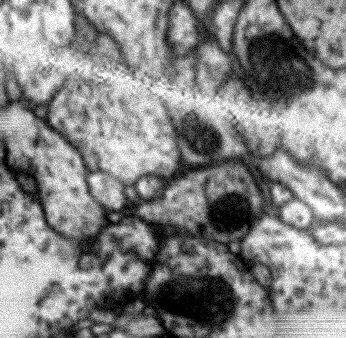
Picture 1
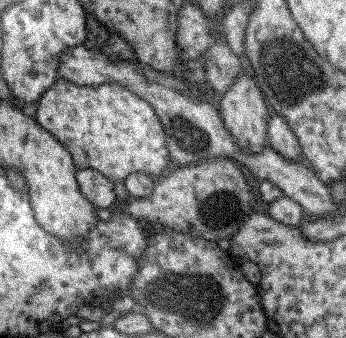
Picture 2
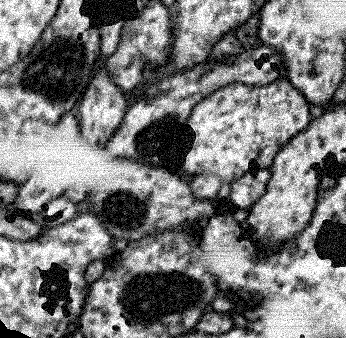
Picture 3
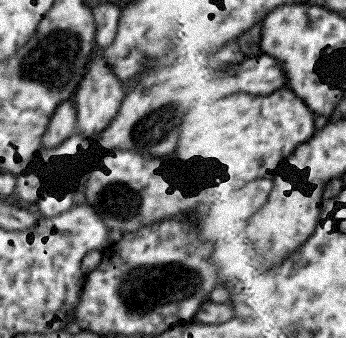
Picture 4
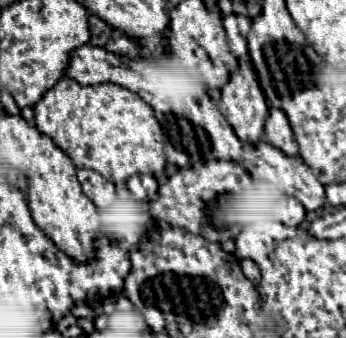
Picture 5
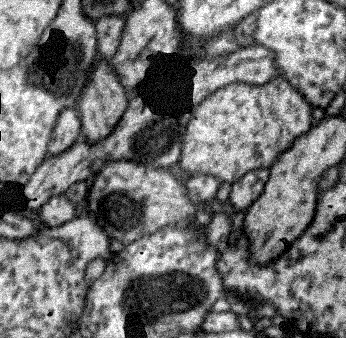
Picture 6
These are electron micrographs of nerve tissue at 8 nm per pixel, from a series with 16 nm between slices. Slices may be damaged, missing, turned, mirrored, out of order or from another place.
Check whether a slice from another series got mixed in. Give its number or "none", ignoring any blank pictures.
none

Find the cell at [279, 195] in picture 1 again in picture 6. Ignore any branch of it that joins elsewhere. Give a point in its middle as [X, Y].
[75, 194]

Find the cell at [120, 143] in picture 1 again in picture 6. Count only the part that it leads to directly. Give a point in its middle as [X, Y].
[239, 128]

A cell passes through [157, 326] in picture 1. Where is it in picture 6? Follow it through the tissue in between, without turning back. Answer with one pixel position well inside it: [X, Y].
[224, 322]

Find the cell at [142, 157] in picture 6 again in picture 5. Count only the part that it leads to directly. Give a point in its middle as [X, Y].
[195, 133]

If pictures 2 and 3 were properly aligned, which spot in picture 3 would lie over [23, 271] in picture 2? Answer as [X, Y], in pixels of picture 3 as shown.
[322, 271]

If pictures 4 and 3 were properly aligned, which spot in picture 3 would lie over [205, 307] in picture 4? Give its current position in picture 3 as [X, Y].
[208, 317]

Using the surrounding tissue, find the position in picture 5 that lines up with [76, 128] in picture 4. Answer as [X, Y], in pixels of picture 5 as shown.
[266, 137]

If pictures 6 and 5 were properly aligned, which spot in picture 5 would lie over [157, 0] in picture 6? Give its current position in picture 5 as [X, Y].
[188, 0]

